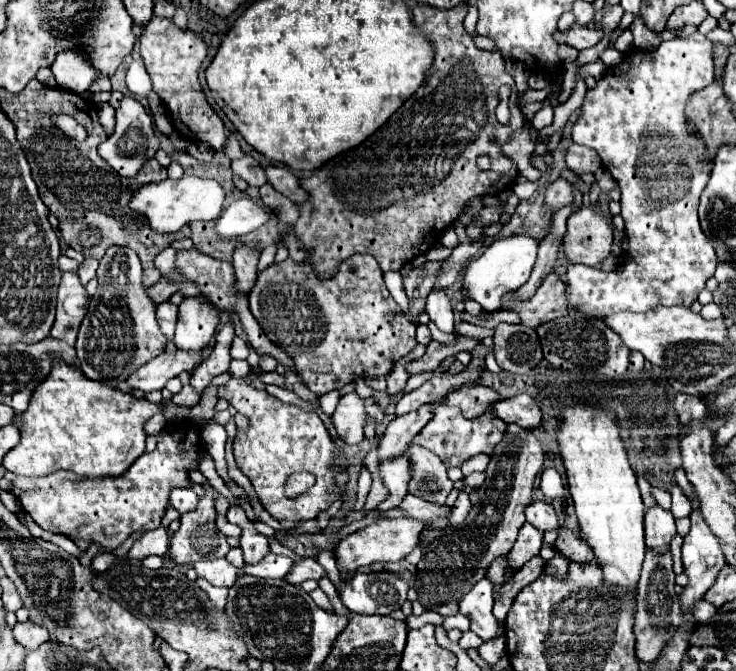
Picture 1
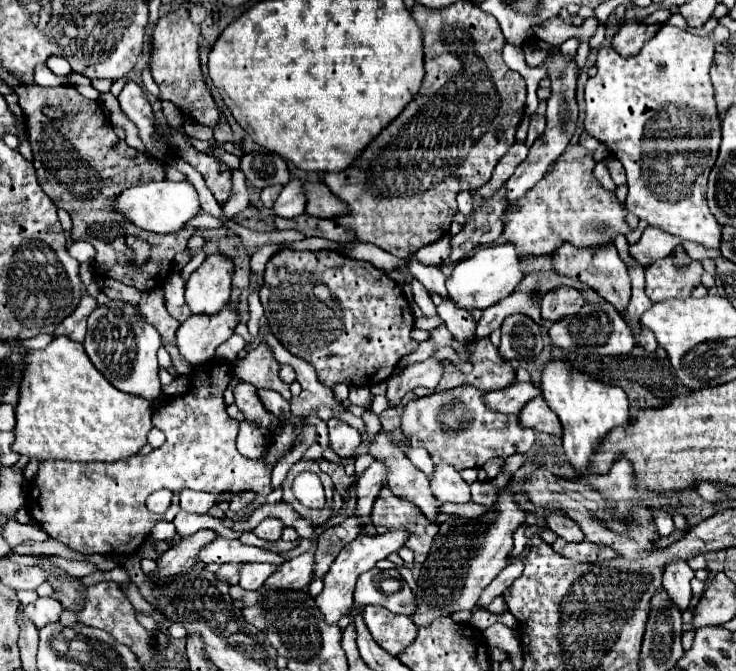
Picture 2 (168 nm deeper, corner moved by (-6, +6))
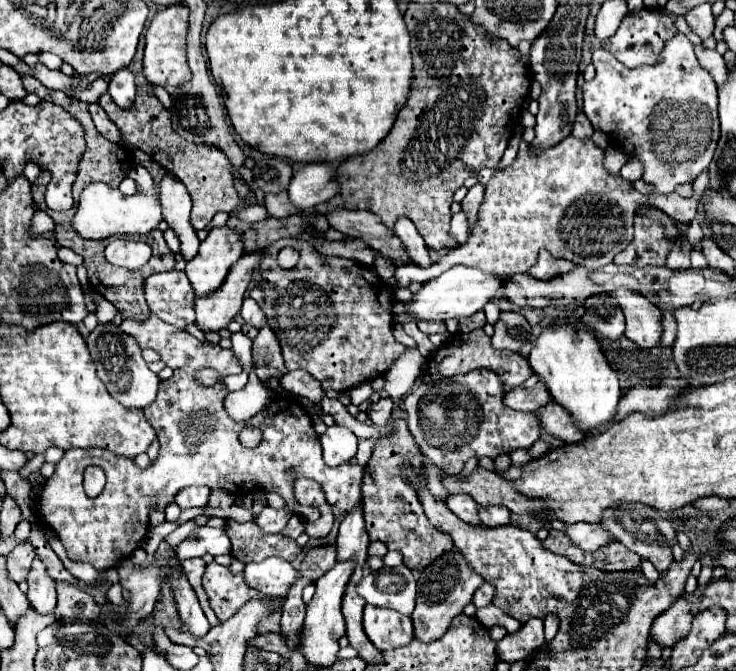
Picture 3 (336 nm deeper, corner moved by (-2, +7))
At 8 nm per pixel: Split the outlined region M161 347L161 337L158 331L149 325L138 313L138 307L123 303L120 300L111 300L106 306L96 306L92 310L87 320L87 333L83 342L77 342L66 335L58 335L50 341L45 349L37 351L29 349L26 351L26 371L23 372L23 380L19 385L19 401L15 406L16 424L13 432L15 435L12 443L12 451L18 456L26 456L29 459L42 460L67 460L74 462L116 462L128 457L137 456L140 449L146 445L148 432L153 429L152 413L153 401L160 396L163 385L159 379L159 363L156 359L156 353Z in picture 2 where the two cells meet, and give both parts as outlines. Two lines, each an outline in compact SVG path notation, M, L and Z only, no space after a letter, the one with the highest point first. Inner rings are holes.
M111 300L106 306L96 306L87 320L87 333L83 346L94 367L118 391L153 402L162 392L159 363L156 353L161 347L158 331L138 313L138 307Z
M58 335L50 341L45 349L38 349L37 351L29 349L26 351L26 371L23 372L23 380L19 385L19 401L15 406L16 424L13 432L15 435L14 443L12 443L12 451L17 453L18 456L26 456L29 459L42 460L67 460L74 462L116 462L121 459L128 459L128 457L137 456L140 449L146 445L148 432L153 429L152 413L153 403L146 401L143 397L135 397L129 393L122 393L111 385L108 380L104 378L102 373L94 367L94 364L85 353L83 342L77 342L66 335Z

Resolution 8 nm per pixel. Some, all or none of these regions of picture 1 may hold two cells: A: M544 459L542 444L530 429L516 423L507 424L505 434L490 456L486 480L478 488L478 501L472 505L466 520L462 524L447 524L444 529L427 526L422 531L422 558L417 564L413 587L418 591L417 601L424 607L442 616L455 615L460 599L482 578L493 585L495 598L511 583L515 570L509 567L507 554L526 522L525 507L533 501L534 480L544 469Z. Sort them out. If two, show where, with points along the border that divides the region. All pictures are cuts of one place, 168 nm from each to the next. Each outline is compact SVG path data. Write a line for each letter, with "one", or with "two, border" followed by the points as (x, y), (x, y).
A: two, border (506, 556), (499, 555), (495, 558), (488, 565), (485, 577)

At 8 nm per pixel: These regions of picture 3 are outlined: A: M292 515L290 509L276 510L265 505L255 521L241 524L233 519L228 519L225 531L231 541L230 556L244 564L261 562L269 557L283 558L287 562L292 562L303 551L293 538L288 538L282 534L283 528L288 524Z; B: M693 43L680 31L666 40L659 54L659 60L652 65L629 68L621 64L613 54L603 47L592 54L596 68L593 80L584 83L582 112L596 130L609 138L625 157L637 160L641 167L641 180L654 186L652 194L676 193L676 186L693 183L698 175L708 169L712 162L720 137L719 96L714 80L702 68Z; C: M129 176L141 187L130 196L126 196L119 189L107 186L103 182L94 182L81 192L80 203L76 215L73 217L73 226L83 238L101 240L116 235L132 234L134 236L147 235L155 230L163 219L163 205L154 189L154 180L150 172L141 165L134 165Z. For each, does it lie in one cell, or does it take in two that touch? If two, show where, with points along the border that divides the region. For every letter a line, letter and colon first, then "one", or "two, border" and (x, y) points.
A: two, border (255, 521), (256, 524), (268, 533), (281, 533)
B: one
C: one

